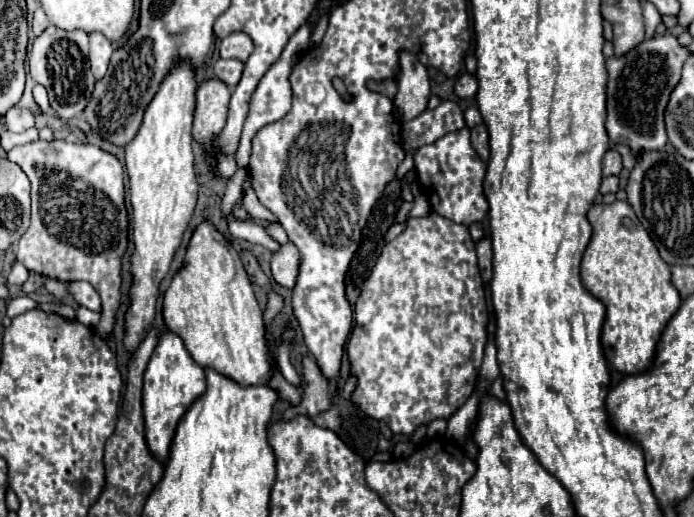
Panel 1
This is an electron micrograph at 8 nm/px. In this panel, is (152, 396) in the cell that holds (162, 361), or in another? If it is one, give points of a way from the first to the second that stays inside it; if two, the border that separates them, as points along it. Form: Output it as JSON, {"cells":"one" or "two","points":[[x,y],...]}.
{"cells":"one","points":[[157,377]]}

